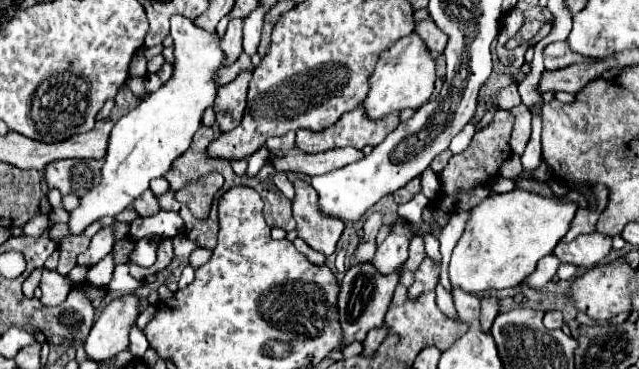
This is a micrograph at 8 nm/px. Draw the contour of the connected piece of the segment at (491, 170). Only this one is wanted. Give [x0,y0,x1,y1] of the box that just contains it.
[437,111,513,209]

